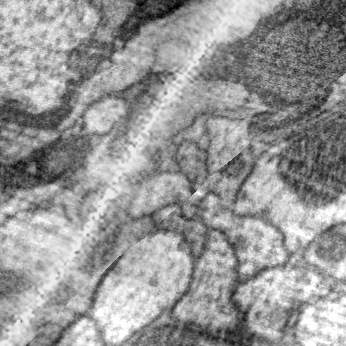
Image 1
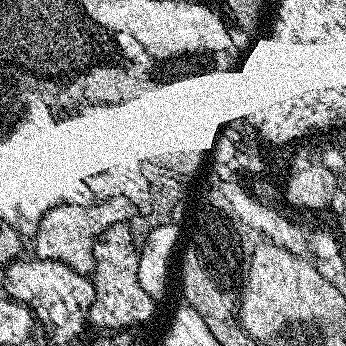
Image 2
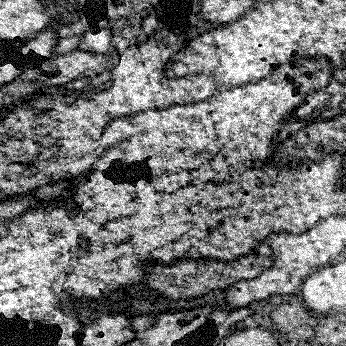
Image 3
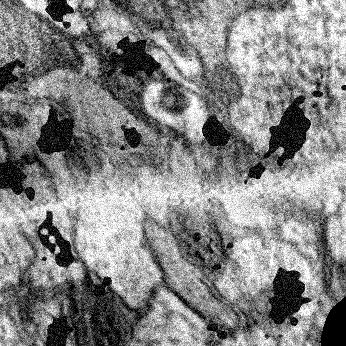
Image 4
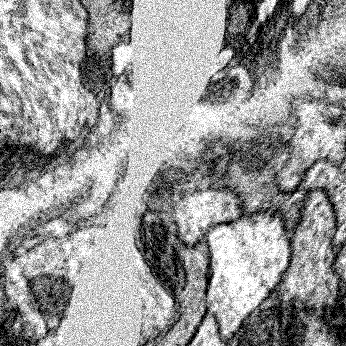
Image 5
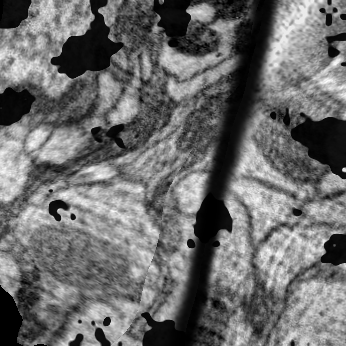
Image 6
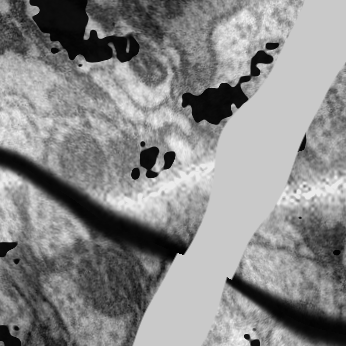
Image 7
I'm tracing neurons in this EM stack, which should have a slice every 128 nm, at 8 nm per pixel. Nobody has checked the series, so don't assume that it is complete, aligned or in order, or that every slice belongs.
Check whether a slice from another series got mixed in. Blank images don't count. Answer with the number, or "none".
3

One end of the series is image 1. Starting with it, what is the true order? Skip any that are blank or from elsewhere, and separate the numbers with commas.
1, 2, 4, 5, 6, 7

